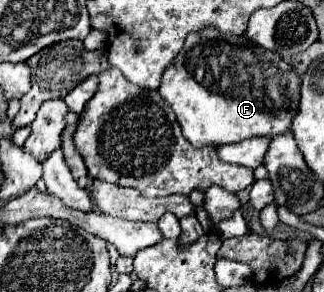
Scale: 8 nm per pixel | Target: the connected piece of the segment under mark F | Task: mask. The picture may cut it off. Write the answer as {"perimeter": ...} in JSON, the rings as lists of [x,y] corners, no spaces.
{"perimeter":[[[208,27],[208,31],[202,33],[202,43],[182,49],[178,53],[178,59],[172,63],[172,67],[166,69],[166,73],[162,75],[160,95],[172,105],[178,123],[182,125],[182,131],[186,139],[192,143],[192,147],[196,149],[202,149],[206,145],[218,147],[218,155],[226,163],[256,169],[264,165],[264,155],[270,145],[268,137],[282,135],[290,129],[300,103],[300,83],[302,79],[294,71],[292,63],[284,61],[278,53],[266,51],[242,35],[224,35],[218,29]]]}

